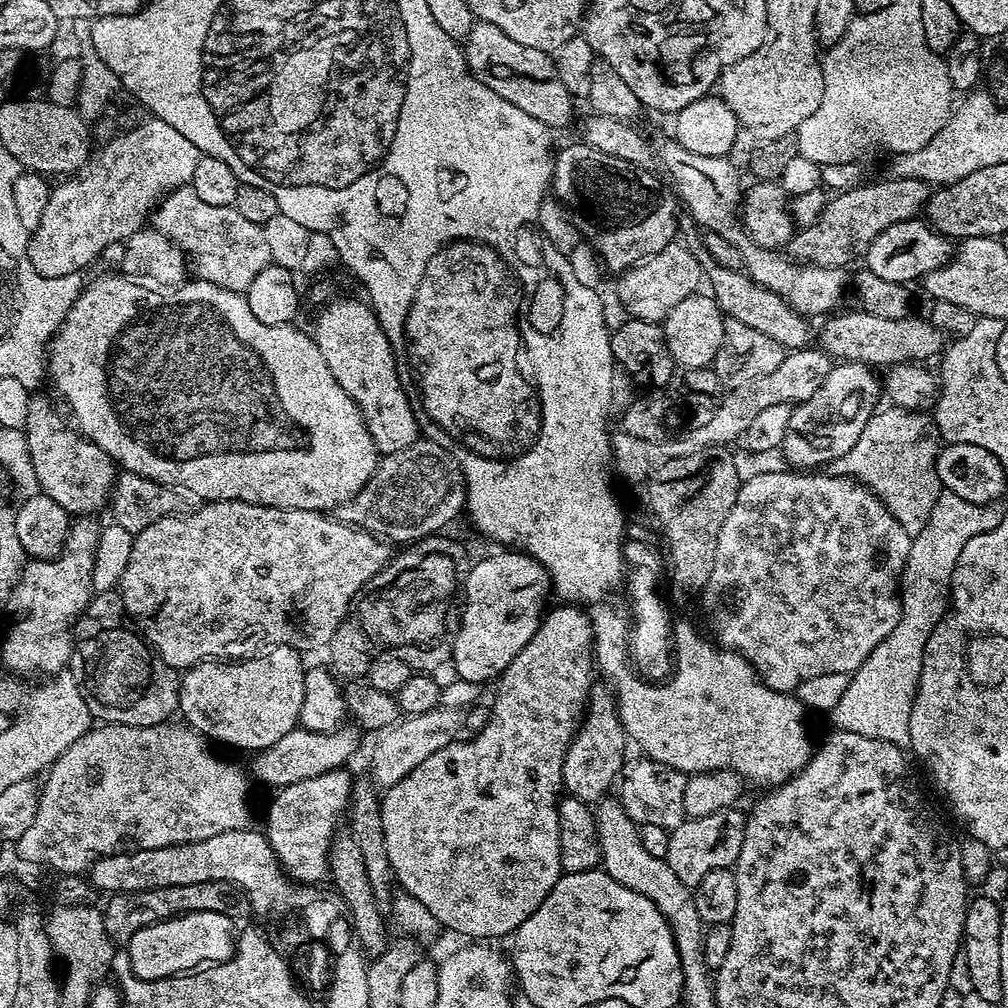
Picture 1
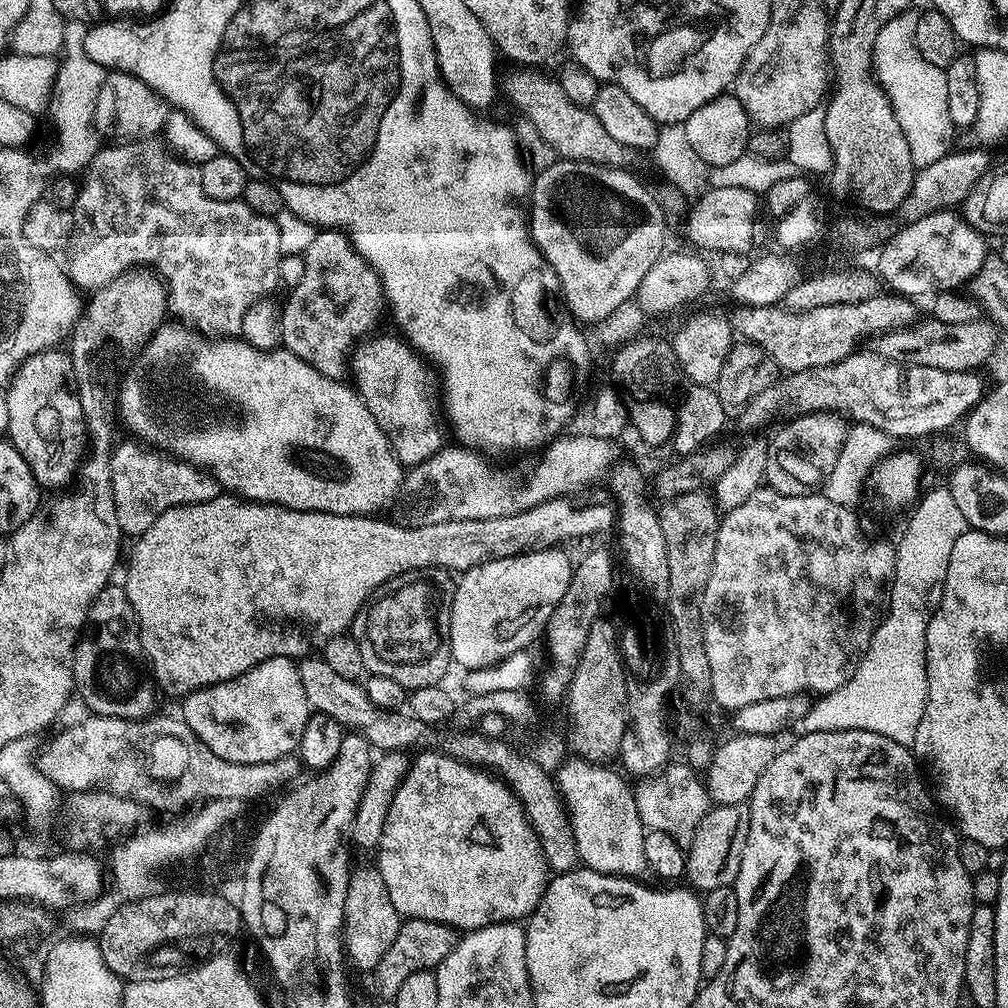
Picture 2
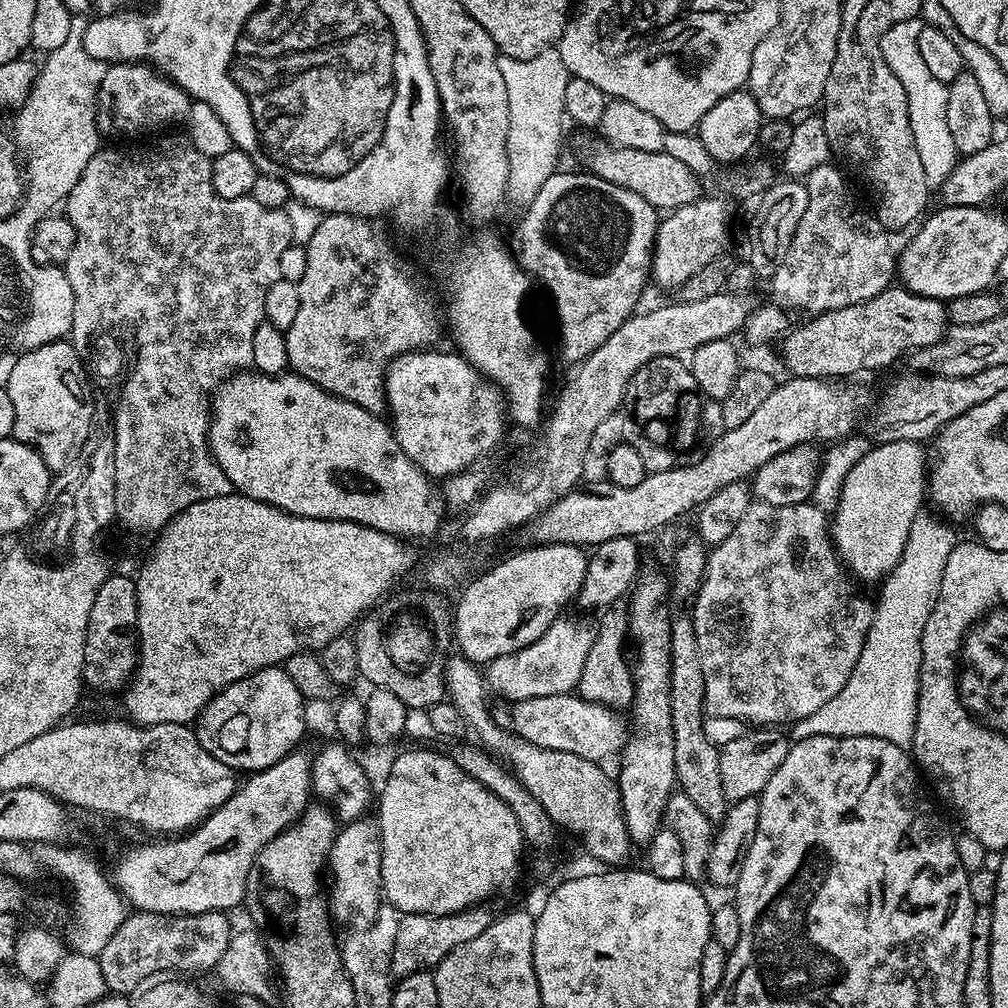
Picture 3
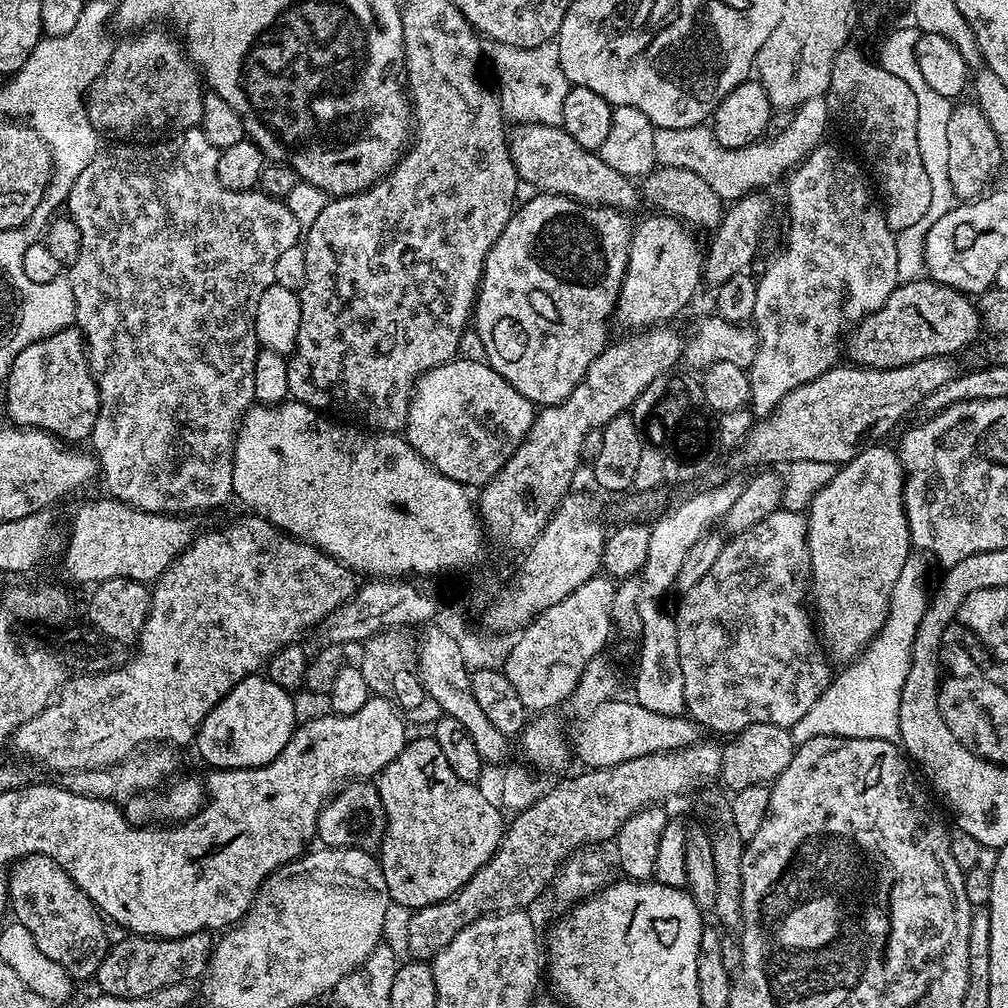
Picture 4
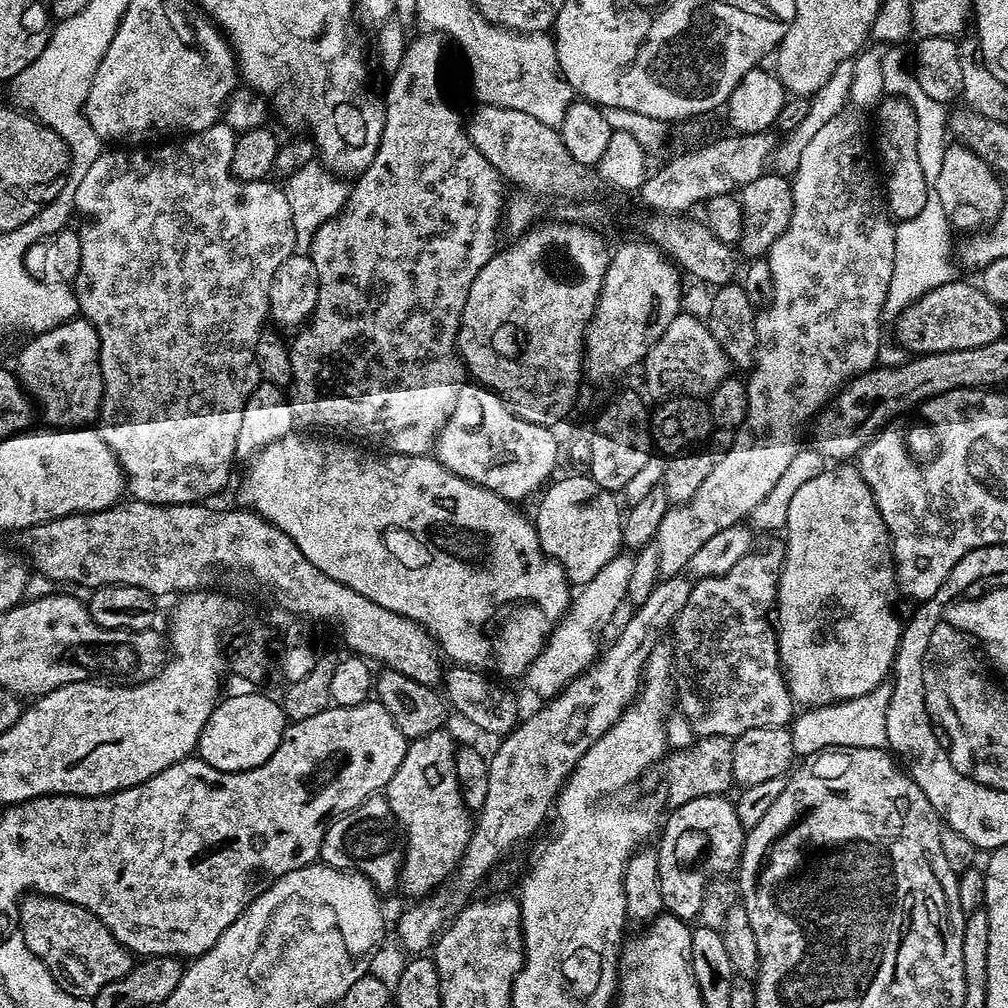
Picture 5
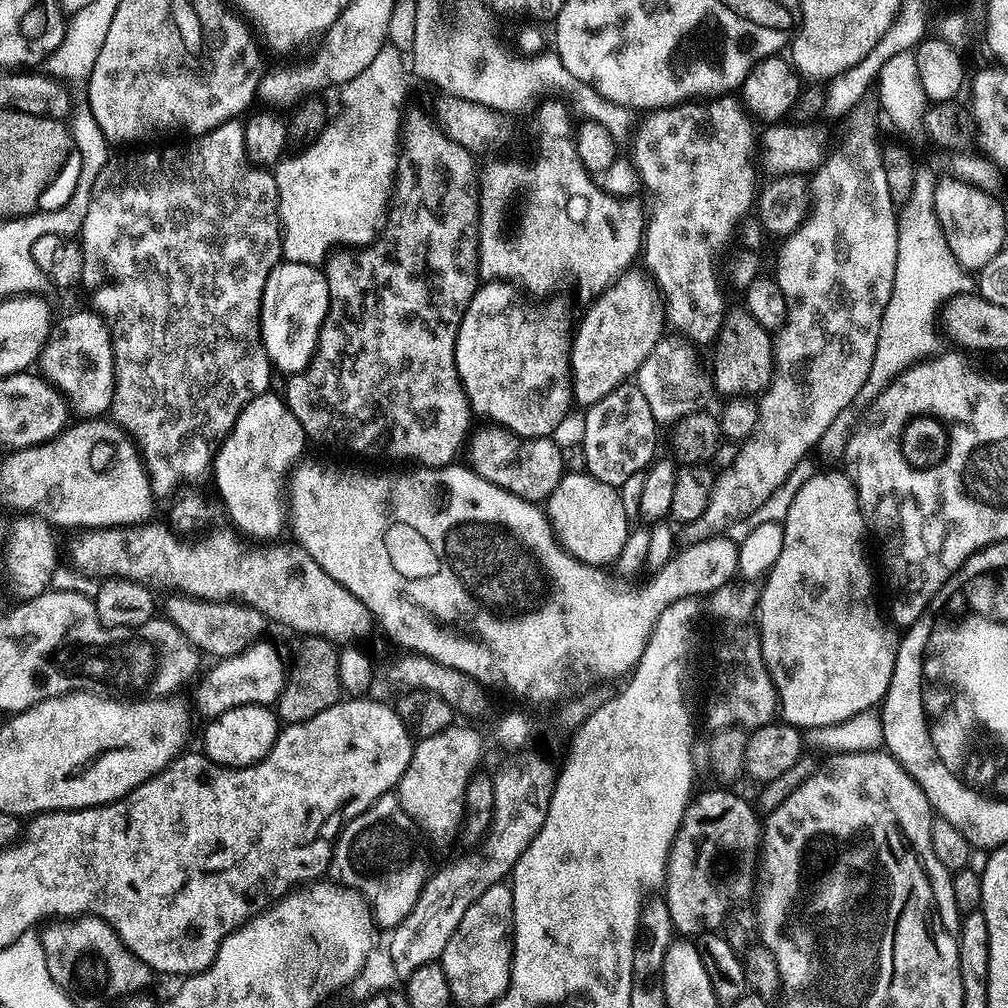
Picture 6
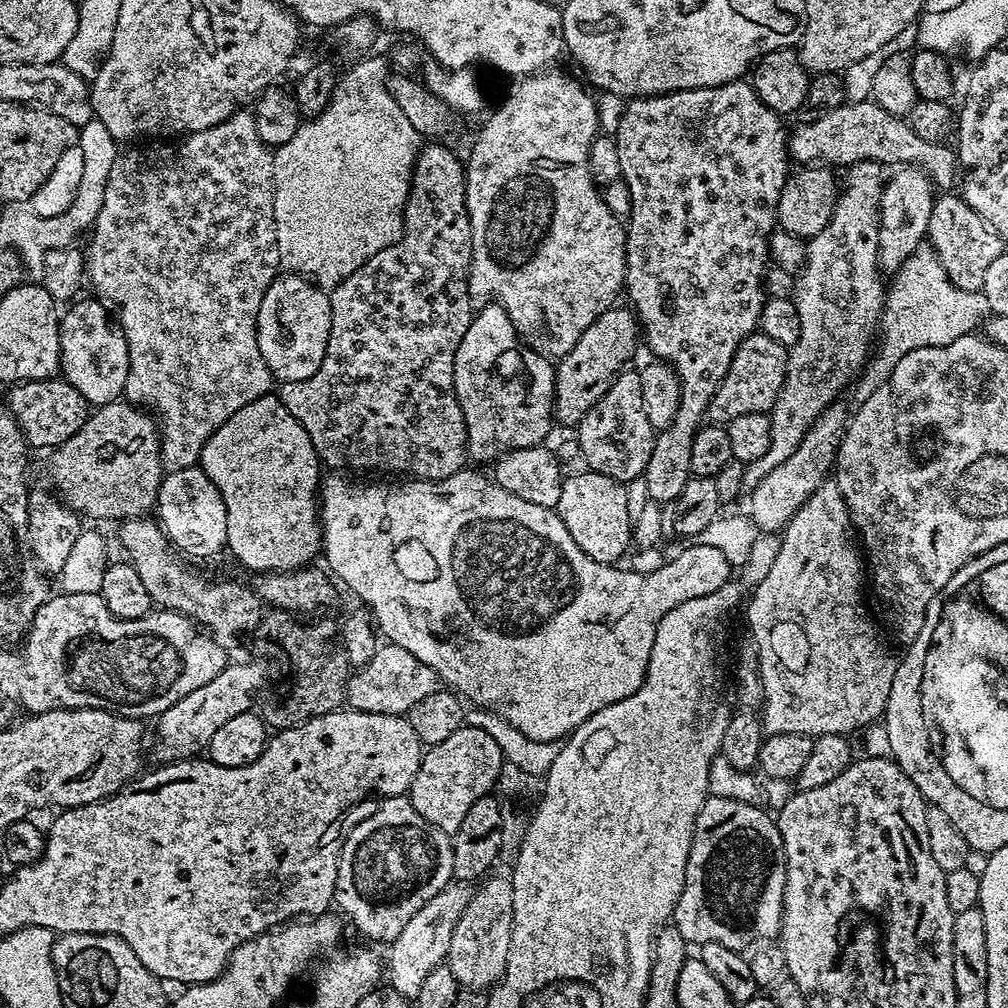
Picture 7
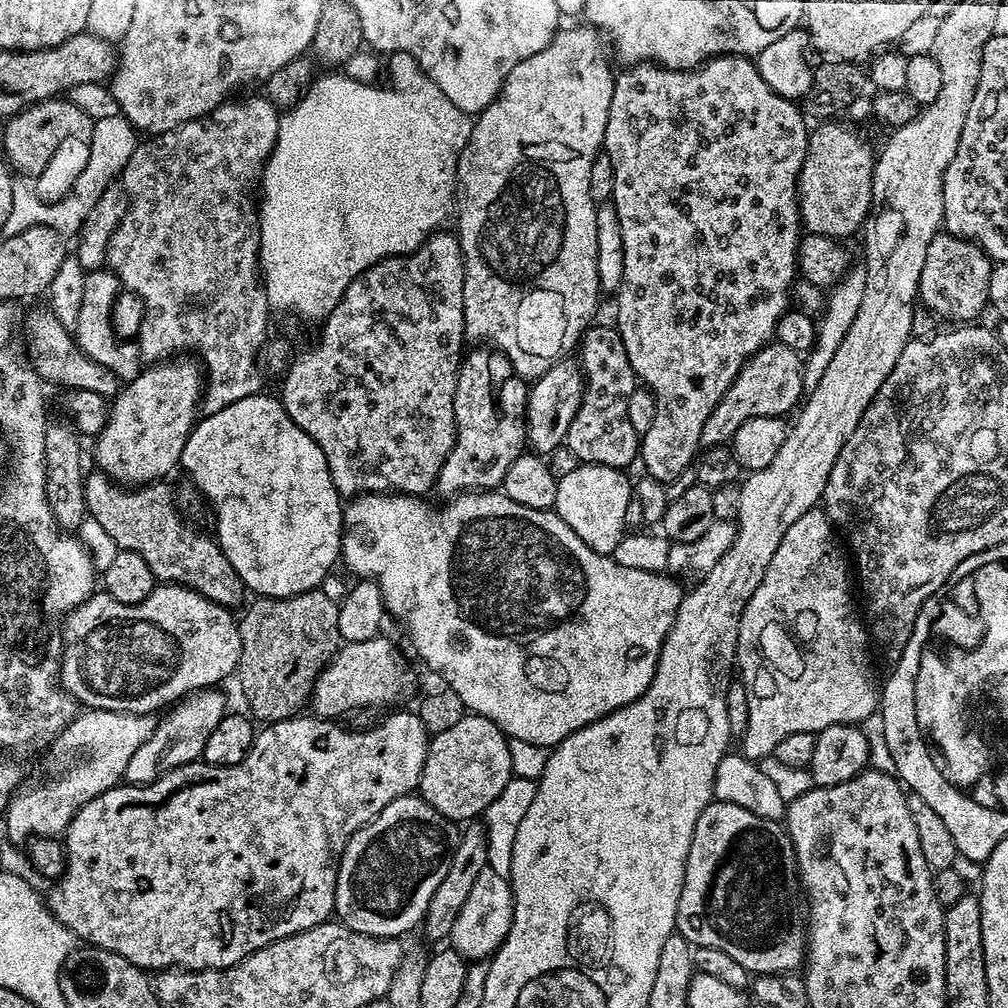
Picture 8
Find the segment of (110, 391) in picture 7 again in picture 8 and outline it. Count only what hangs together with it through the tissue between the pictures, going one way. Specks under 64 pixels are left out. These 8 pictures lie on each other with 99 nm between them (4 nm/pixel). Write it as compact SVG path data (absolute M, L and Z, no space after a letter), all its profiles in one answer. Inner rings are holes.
M101 266L89 271L85 278L82 293L81 309L78 313L77 326L74 329L74 339L80 351L85 352L91 360L106 366L119 376L121 381L127 382L137 375L138 367L132 359L137 359L138 348L128 340L116 337L116 328L112 325L112 311L116 308L116 299L122 293L122 285L115 272Z

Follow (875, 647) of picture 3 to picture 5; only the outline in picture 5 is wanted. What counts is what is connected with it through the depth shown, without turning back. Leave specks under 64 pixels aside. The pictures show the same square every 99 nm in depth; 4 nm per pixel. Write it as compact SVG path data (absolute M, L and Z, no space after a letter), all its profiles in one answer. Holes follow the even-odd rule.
M883 682L872 692L853 700L842 700L839 704L821 704L809 707L791 721L790 731L797 757L814 756L825 750L847 750L849 748L888 748L886 734L886 710L890 706L892 685Z

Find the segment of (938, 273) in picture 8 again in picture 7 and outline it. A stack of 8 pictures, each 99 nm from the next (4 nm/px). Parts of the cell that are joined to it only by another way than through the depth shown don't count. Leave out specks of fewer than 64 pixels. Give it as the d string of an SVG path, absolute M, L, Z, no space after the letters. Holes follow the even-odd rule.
M948 192L933 201L927 226L929 245L935 250L956 288L966 292L979 292L985 284L986 269L1001 256L1006 246L985 220L959 195Z

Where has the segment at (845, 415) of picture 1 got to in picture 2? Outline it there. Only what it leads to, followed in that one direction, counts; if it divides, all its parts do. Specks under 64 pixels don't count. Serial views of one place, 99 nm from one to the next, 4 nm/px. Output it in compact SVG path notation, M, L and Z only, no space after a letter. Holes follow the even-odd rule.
M839 411L811 412L789 419L776 432L776 437L768 440L768 457L766 458L766 470L764 479L767 487L774 488L784 494L791 496L806 496L813 490L823 485L824 479L834 470L835 462L838 460L839 452L847 440L849 421Z

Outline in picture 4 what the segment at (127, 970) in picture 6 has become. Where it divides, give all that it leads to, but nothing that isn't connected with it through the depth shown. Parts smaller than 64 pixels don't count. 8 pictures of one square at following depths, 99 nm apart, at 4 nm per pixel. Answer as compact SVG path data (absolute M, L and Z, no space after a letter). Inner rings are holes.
M21 856L8 869L8 902L10 912L16 915L15 923L26 926L34 946L46 958L58 962L73 981L91 981L95 977L110 947L104 933L105 921L92 899L56 863L45 856Z

